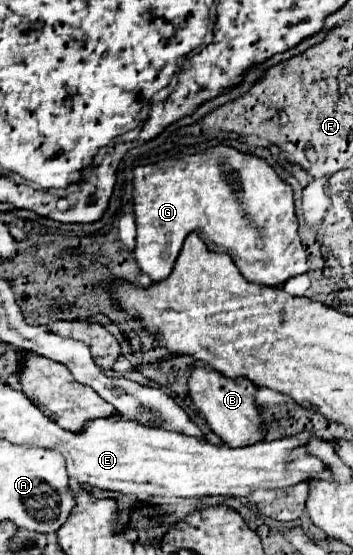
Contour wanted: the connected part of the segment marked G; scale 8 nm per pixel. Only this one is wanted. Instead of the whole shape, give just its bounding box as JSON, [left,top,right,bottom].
[133,145,307,285]

